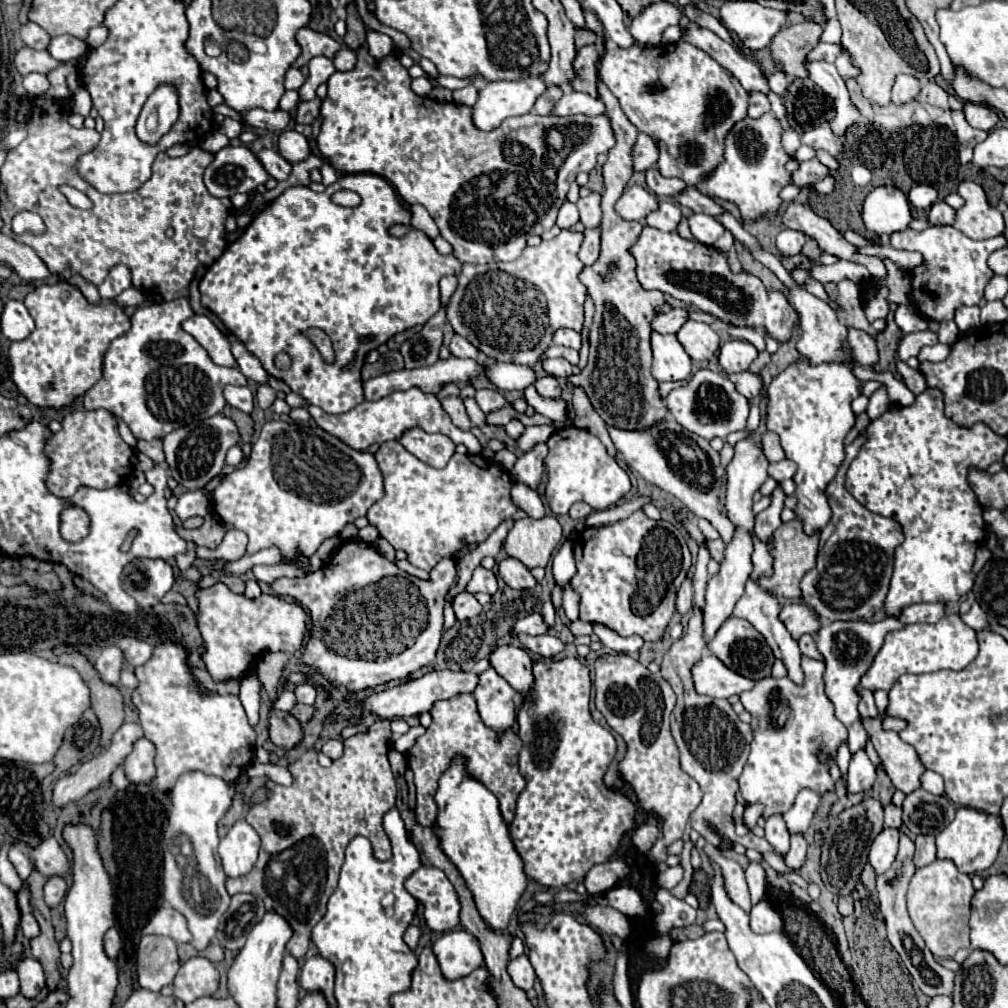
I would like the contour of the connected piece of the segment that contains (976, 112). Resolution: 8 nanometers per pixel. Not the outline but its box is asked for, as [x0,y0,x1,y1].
[964,103,998,131]

